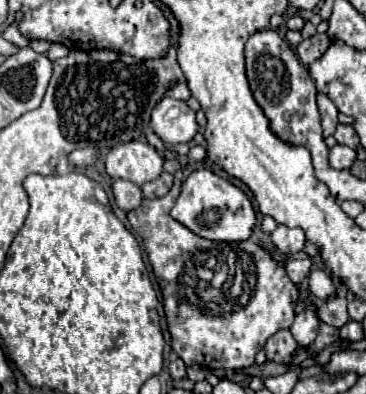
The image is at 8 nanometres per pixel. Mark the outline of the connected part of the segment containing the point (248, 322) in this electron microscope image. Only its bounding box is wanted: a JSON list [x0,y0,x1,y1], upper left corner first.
[127,170,301,370]

